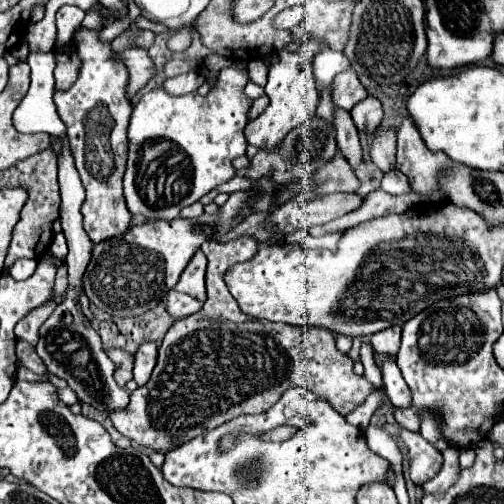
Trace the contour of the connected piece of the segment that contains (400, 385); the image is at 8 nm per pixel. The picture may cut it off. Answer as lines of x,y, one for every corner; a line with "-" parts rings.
384,355
382,359
382,379
384,379
384,391
388,393
390,401
396,405
396,407
402,407
402,405
408,405
410,401
410,389
400,373
400,367
396,363
396,357
394,355

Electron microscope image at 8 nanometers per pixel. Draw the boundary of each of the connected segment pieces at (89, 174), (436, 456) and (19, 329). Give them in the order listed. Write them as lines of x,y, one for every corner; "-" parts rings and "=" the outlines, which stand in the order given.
82,29
76,41
80,57
78,79
66,91
56,89
54,103
58,107
60,119
68,127
70,151
86,191
86,199
80,209
84,217
84,229
90,235
90,239
98,243
108,237
118,237
130,227
132,221
132,215
124,205
124,195
120,189
124,165
128,159
126,131
132,105
126,95
128,69
122,63
110,61
110,43
98,41
96,31
90,29
=
400,427
400,439
410,457
410,479
416,485
422,485
424,481
432,479
442,467
440,451
428,441
424,441
420,433
412,433
404,427
=
53,298
46,301
44,305
36,307
34,311
30,311
18,325
16,325
16,337
22,339
22,341
28,341
30,345
36,345
38,343
38,329
40,329
40,323
46,321
46,317
50,316
50,313
56,308
56,303

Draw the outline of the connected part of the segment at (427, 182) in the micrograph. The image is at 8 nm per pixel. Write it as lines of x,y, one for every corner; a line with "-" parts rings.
404,117
398,129
396,169
410,179
410,187
420,193
436,193
444,197
438,187
438,173
450,165
450,157
442,151
428,151
424,139
412,117

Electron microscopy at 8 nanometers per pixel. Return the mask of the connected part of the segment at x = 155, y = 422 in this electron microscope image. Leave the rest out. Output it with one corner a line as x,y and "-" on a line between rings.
236,237
228,243
220,241
204,241
202,247
208,257
206,271
206,301
198,313
176,319
158,347
158,361
146,385
136,387
130,393
130,403
124,409
110,411
110,419
114,427
138,445
146,445
154,451
168,451
184,441
190,441
202,433
208,433
222,423
234,419
236,415
246,413
264,413
268,411
284,391
292,387
306,387
312,393
324,397
338,413
348,415
374,387
360,375
354,373
354,361
348,353
336,349
336,333
320,327
300,327
288,323
272,323
260,321
242,315
236,299
230,295
224,275
226,271
242,261
248,261
256,255
258,245
250,237

